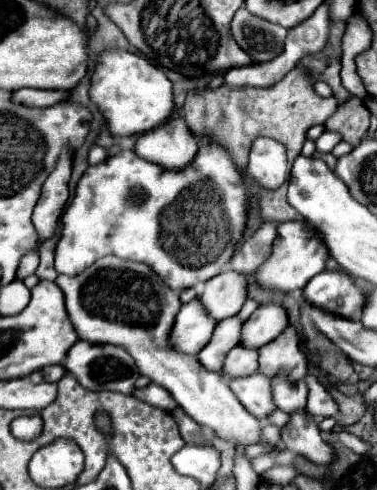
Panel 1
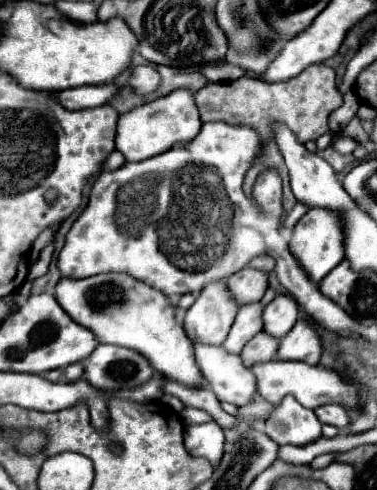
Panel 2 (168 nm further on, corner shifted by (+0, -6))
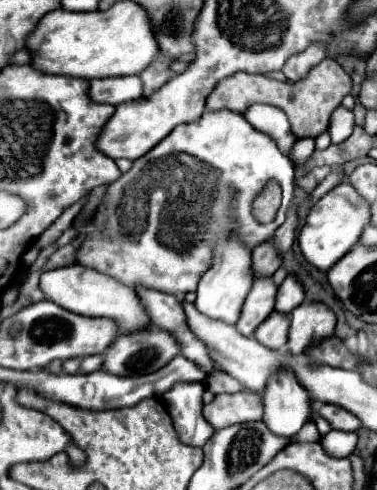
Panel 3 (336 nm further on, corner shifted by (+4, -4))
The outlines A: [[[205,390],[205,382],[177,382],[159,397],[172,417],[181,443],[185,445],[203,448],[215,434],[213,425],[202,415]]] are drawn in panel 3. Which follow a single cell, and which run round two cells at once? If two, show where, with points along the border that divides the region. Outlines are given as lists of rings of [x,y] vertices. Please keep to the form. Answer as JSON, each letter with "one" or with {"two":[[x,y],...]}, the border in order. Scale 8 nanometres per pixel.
{"A":"one"}

